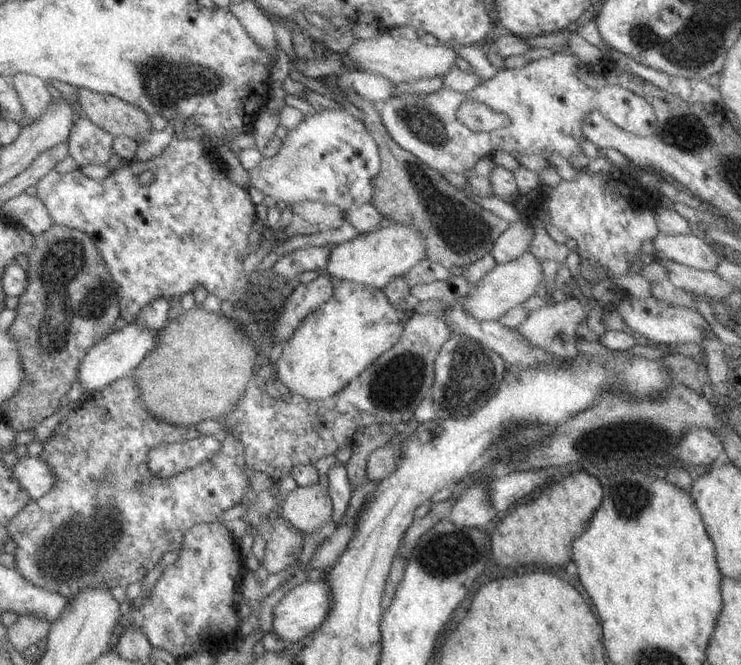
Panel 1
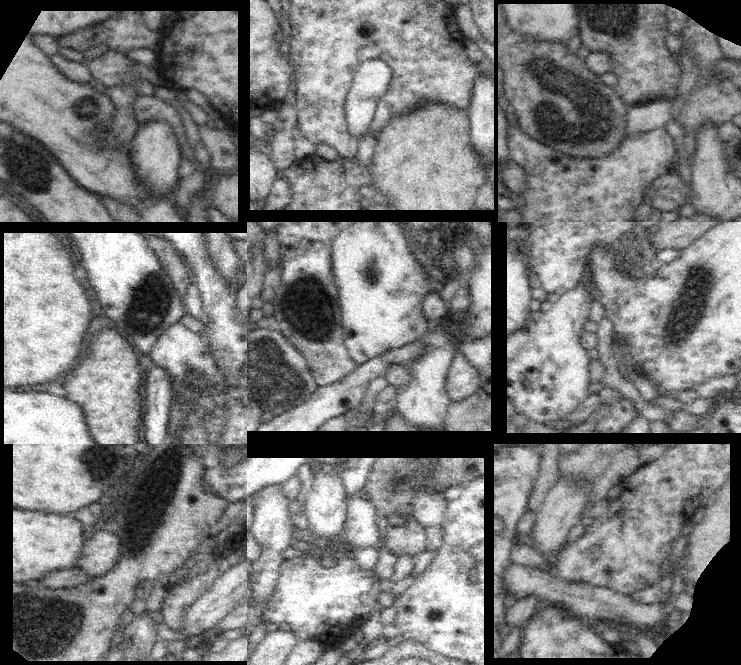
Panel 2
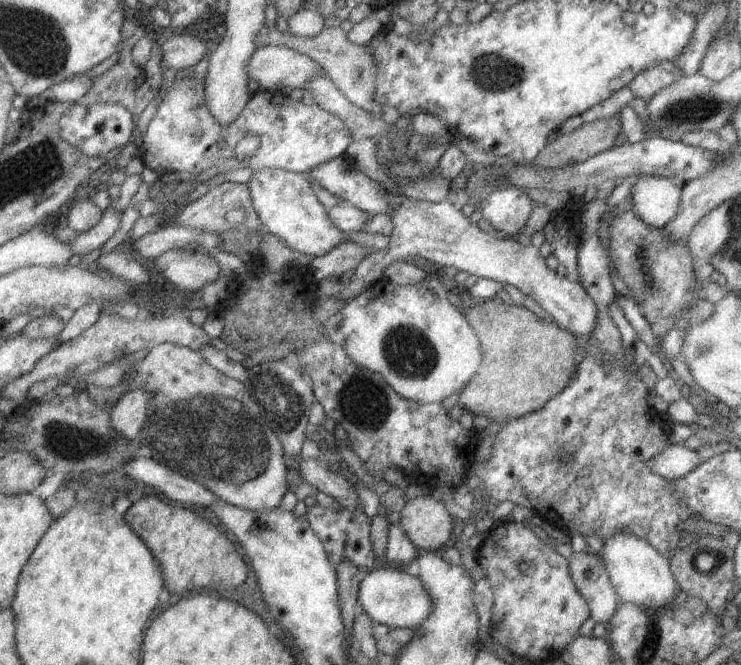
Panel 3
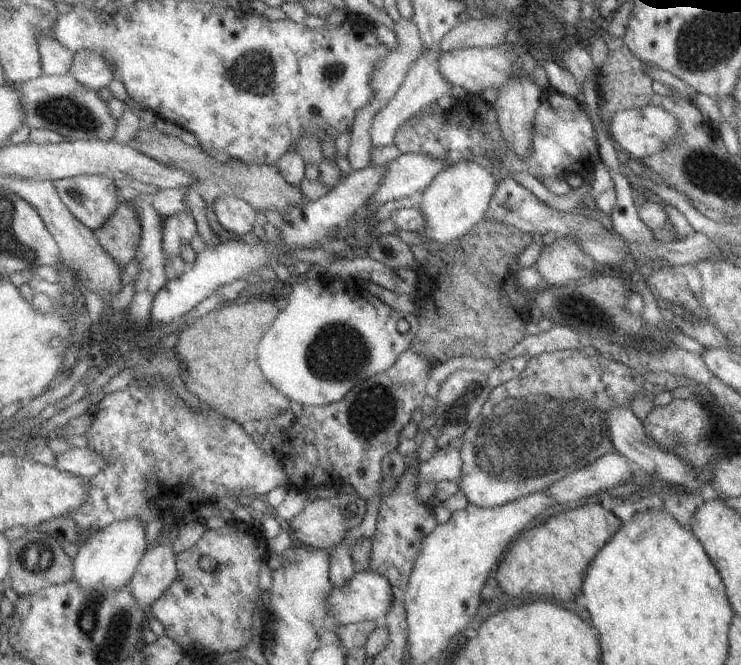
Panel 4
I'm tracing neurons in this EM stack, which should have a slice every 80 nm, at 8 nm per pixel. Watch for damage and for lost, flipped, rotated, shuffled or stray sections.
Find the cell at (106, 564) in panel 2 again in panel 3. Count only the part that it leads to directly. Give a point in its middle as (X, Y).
(18, 473)

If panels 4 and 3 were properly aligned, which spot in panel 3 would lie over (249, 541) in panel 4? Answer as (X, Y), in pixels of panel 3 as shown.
(491, 541)

